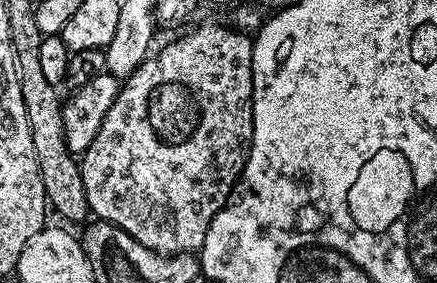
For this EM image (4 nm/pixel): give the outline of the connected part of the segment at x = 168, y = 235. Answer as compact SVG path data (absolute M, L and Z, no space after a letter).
M202 25L199 29L184 34L179 41L164 46L159 53L157 50L153 55L147 57L131 77L125 78L116 103L112 103L108 115L104 115L104 123L100 127L100 131L96 131L96 139L92 139L92 147L88 147L88 151L81 154L80 157L89 212L97 220L107 221L120 227L128 235L132 235L132 239L136 239L136 243L157 253L193 254L195 251L201 250L212 219L225 207L230 192L234 189L234 184L242 175L242 169L246 165L246 156L250 154L250 140L254 134L254 76L252 75L254 42L243 30L227 25Z

